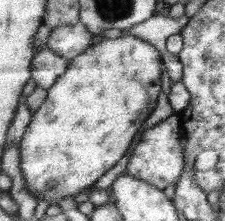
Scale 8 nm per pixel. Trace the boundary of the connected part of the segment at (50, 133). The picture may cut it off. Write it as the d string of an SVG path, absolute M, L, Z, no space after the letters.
M124 34L116 39L100 38L68 61L66 71L47 89L46 100L31 115L30 123L19 143L19 166L26 180L25 187L35 195L37 201L48 200L50 205L58 204L58 200L64 196L76 196L90 188L122 159L130 145L134 145L132 141L140 125L148 119L156 107L156 99L160 97L162 61L158 57L160 50L154 44L140 36Z

